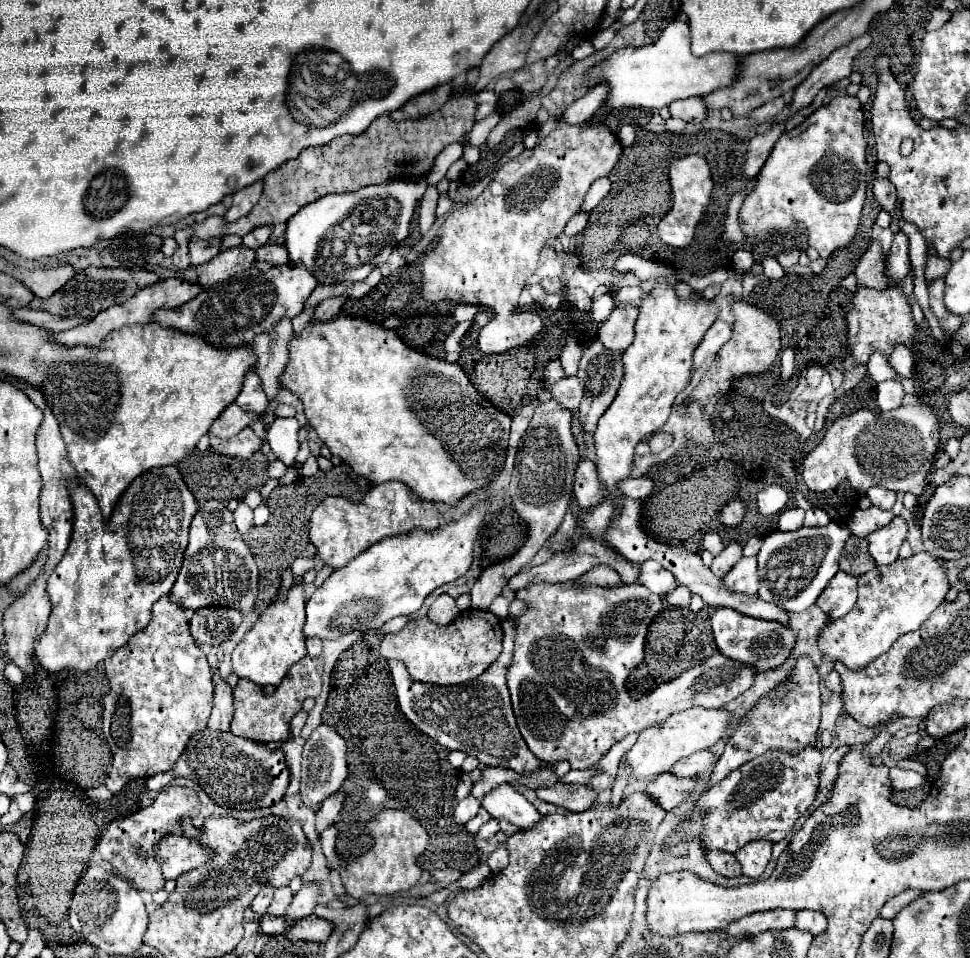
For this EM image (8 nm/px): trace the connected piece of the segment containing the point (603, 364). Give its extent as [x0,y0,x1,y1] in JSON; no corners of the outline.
[577,339,623,433]

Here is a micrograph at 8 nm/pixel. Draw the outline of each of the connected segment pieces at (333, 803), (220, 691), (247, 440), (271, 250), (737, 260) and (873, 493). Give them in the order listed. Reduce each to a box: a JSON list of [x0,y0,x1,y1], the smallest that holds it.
[[315,793,345,835],[209,675,233,731],[211,427,263,459],[255,243,287,265],[733,249,755,271],[867,487,897,509]]

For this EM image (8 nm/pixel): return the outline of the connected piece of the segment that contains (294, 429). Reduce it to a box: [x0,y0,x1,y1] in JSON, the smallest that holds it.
[267,417,299,465]

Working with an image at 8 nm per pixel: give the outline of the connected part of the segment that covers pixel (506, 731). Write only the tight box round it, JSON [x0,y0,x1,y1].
[388,617,541,775]

